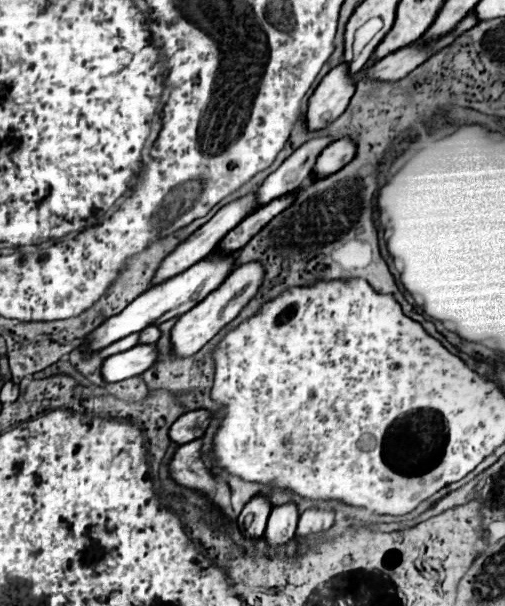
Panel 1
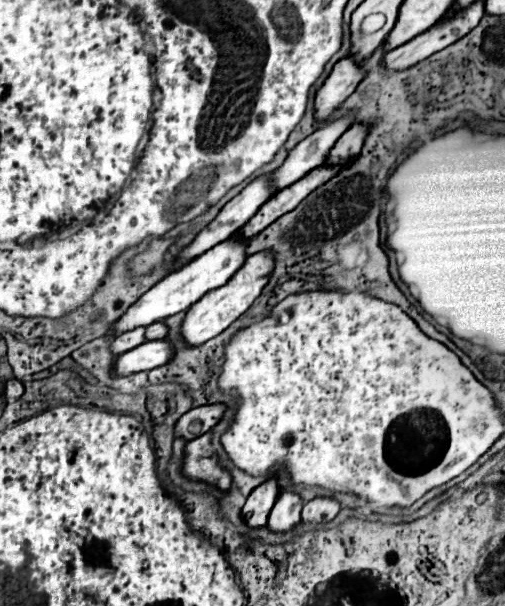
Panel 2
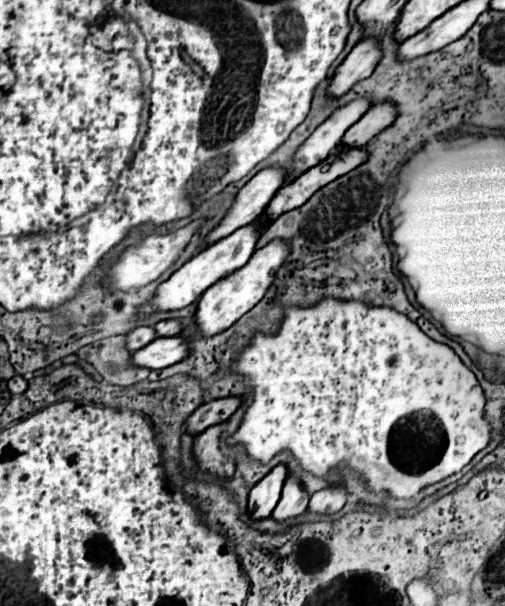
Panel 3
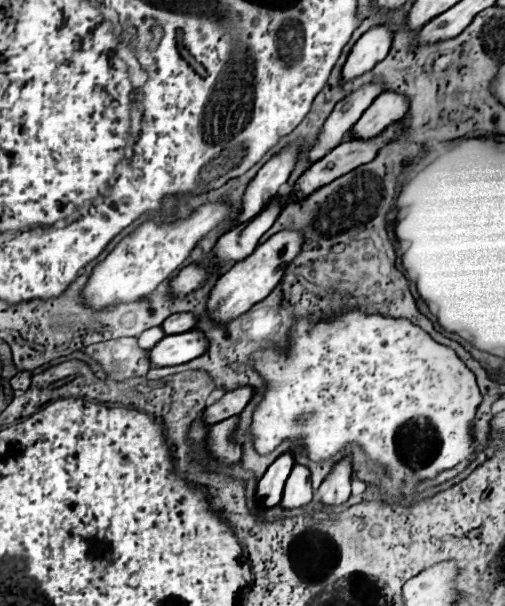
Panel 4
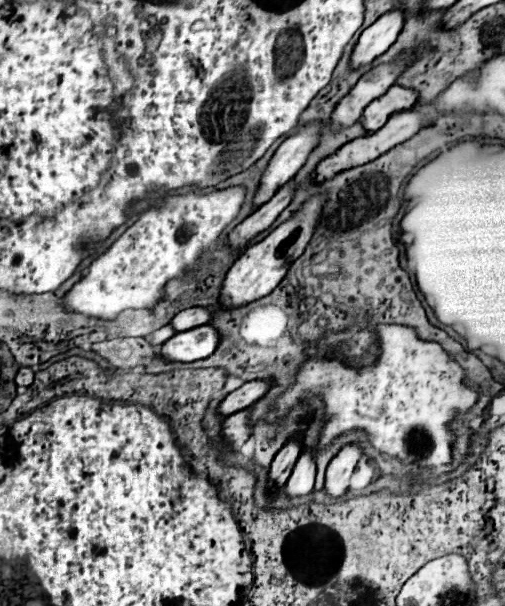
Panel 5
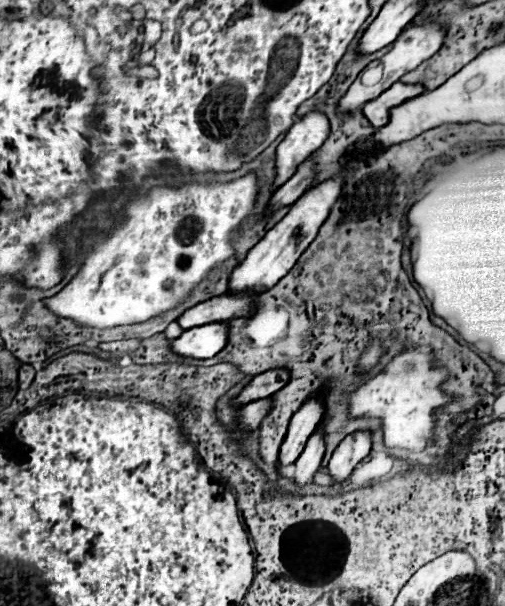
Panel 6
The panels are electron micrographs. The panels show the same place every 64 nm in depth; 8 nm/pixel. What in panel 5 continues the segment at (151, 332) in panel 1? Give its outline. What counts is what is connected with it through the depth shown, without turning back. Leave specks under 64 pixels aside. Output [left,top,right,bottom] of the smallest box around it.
[170,306,216,332]

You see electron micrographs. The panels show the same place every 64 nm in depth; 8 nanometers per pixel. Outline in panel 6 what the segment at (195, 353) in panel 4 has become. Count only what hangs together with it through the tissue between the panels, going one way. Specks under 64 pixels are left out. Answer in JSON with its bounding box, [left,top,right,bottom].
[172,322,228,360]

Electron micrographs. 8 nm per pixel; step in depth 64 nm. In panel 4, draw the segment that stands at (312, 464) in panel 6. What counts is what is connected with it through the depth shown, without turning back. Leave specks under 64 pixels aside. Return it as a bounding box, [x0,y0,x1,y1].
[282,464,312,508]

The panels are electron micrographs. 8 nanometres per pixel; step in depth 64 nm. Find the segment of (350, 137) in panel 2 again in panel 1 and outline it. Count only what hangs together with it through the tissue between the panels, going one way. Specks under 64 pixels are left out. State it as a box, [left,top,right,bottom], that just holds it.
[312,138,358,178]

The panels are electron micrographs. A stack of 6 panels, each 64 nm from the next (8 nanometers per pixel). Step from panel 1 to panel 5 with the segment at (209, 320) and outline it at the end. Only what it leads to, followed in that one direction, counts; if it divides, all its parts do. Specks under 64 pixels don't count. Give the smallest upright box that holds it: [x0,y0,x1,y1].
[218,194,328,310]

